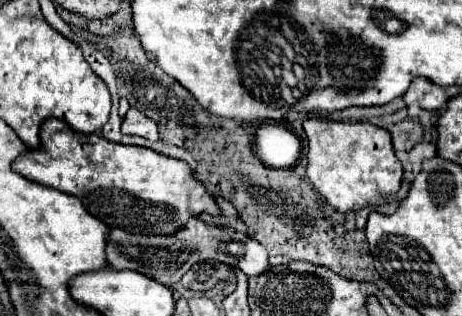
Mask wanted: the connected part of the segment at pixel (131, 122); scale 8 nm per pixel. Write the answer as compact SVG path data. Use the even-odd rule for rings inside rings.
M129 108L123 124L121 124L121 132L123 134L135 134L135 136L143 136L143 138L149 138L153 142L159 140L159 130L157 130L157 124L147 118L143 112L139 112L137 108Z

